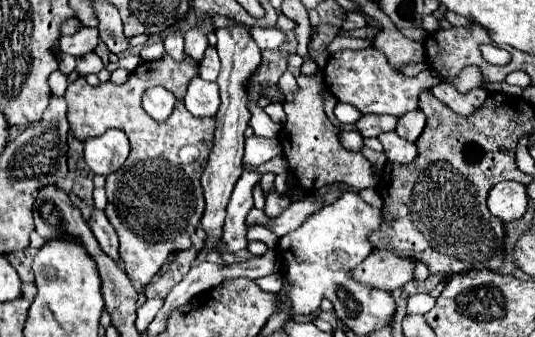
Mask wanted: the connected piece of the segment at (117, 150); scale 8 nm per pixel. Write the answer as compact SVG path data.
M108 129L106 133L84 141L84 161L96 175L108 177L122 169L128 153L128 137L120 129Z

